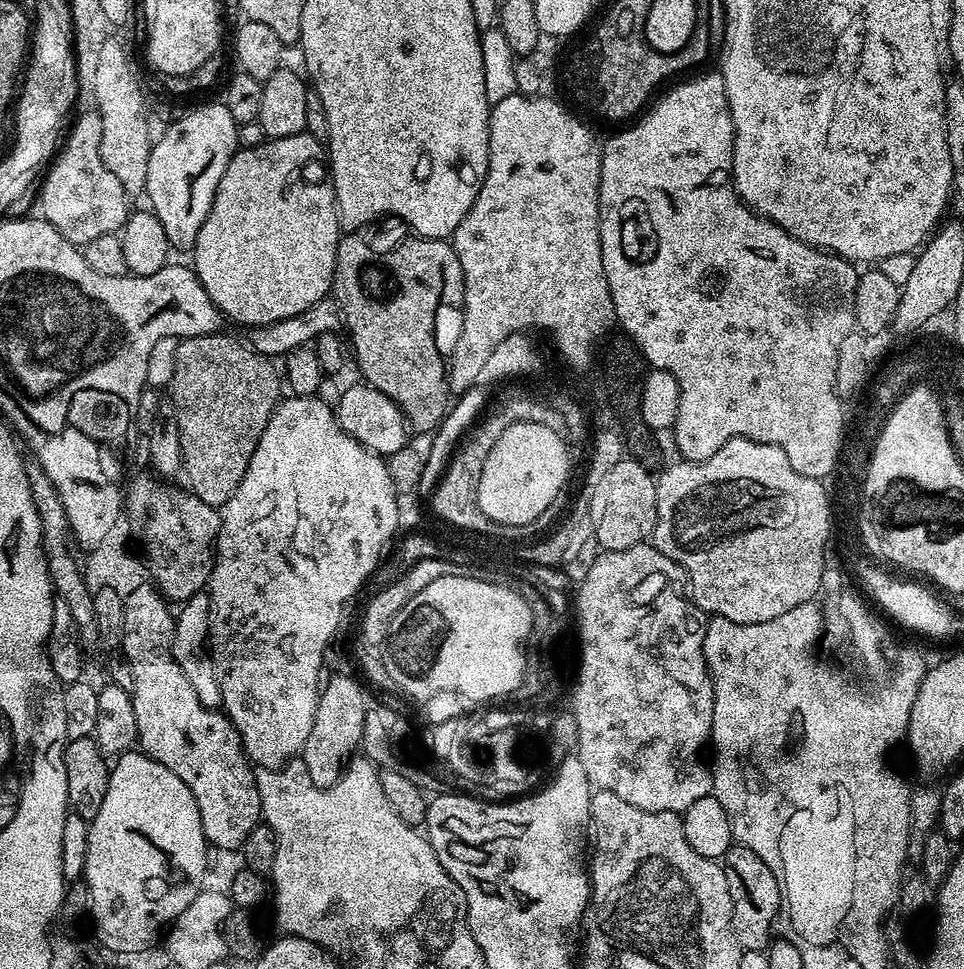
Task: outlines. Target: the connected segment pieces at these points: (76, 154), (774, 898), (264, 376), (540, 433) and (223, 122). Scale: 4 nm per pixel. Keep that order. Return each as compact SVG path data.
M99 112L95 116L82 117L84 120L75 117L71 128L76 131L76 136L68 133L67 137L72 139L72 144L64 141L58 152L63 159L54 160L47 169L52 179L44 178L48 187L41 187L40 190L44 194L44 208L52 218L52 225L69 237L81 236L81 241L87 242L104 232L117 231L125 215L126 197L122 182L118 182L118 178L114 178L110 170L106 170L100 157L102 118Z
M733 843L727 854L722 858L722 863L728 873L730 882L730 902L734 906L732 915L732 929L738 938L741 949L750 952L762 952L774 939L774 925L782 912L780 887L776 875L746 846Z
M213 334L210 336L189 336L180 340L178 346L178 354L174 362L174 374L172 375L172 383L170 385L170 397L176 408L176 422L181 438L181 465L182 476L188 479L187 487L192 495L196 496L202 502L206 502L211 508L217 510L223 509L224 503L230 498L230 494L234 494L234 490L238 488L238 482L242 482L242 474L246 474L246 466L250 462L250 458L254 454L254 450L258 446L258 438L262 438L262 430L266 430L266 422L270 418L272 411L276 409L278 401L281 399L282 380L278 375L276 368L271 359L262 354L258 354L243 339L235 340L232 336L224 336L225 334Z
M519 420L502 430L502 438L494 442L494 450L490 450L490 458L486 458L486 466L482 466L482 478L478 482L478 506L482 506L482 514L498 526L535 525L536 513L552 499L560 482L570 477L568 456L568 445L544 423Z
M223 102L216 104L200 104L197 108L188 108L184 116L163 129L161 136L155 137L150 158L146 166L146 200L149 200L150 211L162 222L162 230L166 230L166 238L173 249L195 249L198 230L202 230L202 222L210 214L210 206L214 202L214 194L218 190L218 182L222 182L222 174L226 174L226 166L230 158L238 150L236 129L238 125L230 118L230 110L226 110Z

